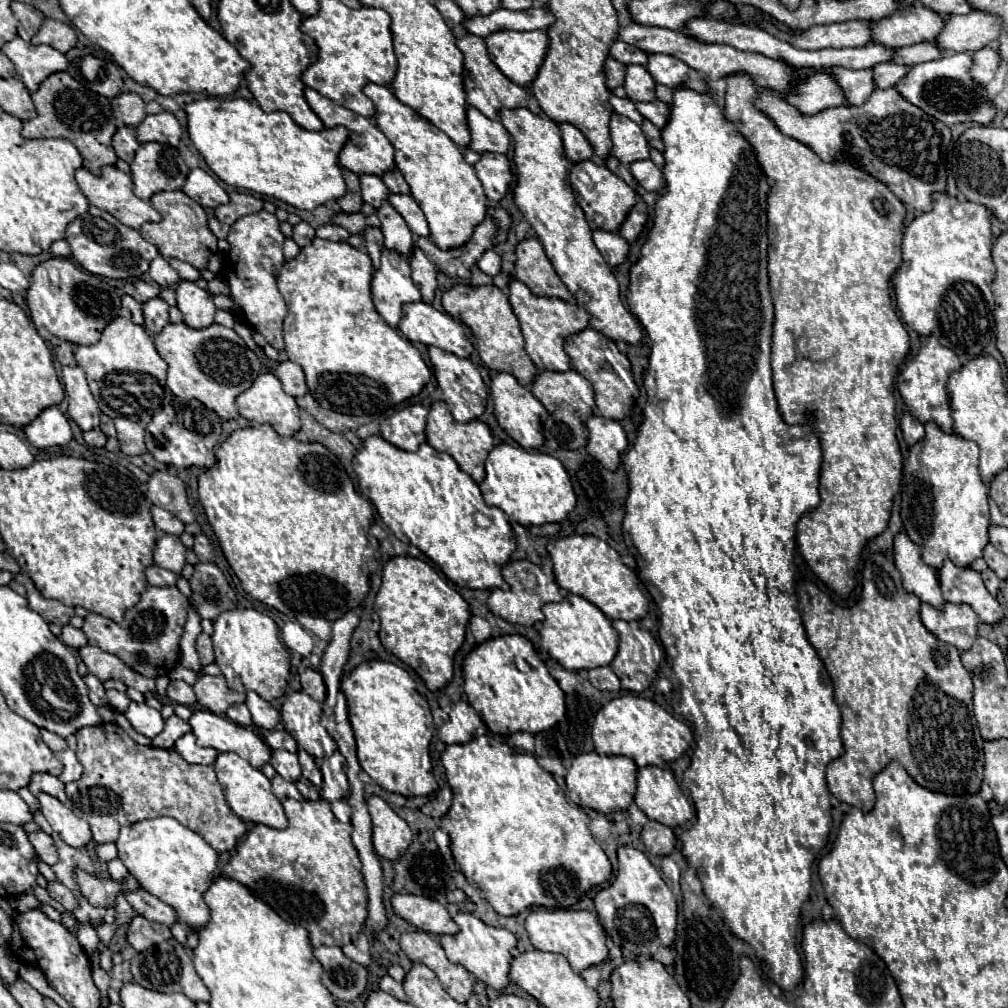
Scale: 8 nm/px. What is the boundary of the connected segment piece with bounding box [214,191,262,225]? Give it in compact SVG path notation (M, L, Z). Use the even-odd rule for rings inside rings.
M232 191L230 193L230 203L228 205L220 205L214 215L226 223L226 225L232 225L236 219L244 217L244 215L250 215L250 213L258 213L262 209L262 199L250 195L250 193L244 193L244 191Z

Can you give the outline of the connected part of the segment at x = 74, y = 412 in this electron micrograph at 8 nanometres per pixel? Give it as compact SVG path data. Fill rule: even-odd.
M62 367L62 379L64 379L64 389L70 399L68 405L68 415L72 421L82 429L96 429L98 427L98 417L100 409L90 393L86 375L80 367Z

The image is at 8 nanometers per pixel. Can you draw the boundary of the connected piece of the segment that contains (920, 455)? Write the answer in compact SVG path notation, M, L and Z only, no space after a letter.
M926 423L926 435L920 443L910 449L904 479L902 479L902 511L900 511L904 529L908 537L922 547L922 557L934 569L950 559L954 565L970 565L974 559L982 557L982 551L988 543L988 487L984 485L978 473L978 445L966 441L958 435L942 433L936 423Z

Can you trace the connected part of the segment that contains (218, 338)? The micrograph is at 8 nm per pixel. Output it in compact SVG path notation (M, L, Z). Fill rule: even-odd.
M168 323L154 335L160 357L168 363L168 389L182 399L198 399L222 419L236 419L238 407L234 399L248 389L260 375L262 363L242 337L224 325L212 323L206 329L192 329L184 323Z

